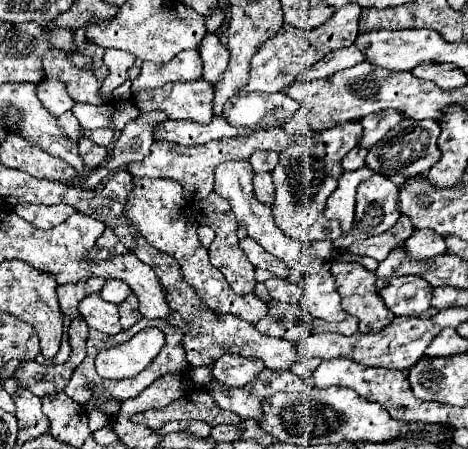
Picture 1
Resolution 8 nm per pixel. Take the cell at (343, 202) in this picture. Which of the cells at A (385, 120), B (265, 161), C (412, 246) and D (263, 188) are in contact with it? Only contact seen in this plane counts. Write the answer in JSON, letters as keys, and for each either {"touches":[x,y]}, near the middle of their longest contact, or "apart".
{"A":"apart","B":"apart","C":"apart","D":"apart"}

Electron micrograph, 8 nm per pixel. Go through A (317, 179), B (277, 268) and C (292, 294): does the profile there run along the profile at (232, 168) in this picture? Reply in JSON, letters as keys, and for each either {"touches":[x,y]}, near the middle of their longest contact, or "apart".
{"A":{"touches":[293,237]},"B":{"touches":[270,253]},"C":{"touches":[299,287]}}

